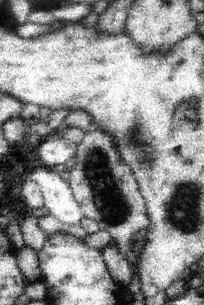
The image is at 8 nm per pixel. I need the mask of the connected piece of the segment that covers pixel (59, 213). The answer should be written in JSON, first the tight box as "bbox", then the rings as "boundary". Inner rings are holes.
{"bbox":[30,166,84,226],"boundary":[[[36,166],[30,172],[30,177],[41,188],[44,206],[51,216],[66,226],[81,226],[84,212],[74,198],[70,183],[63,180],[60,173],[44,166]]]}

